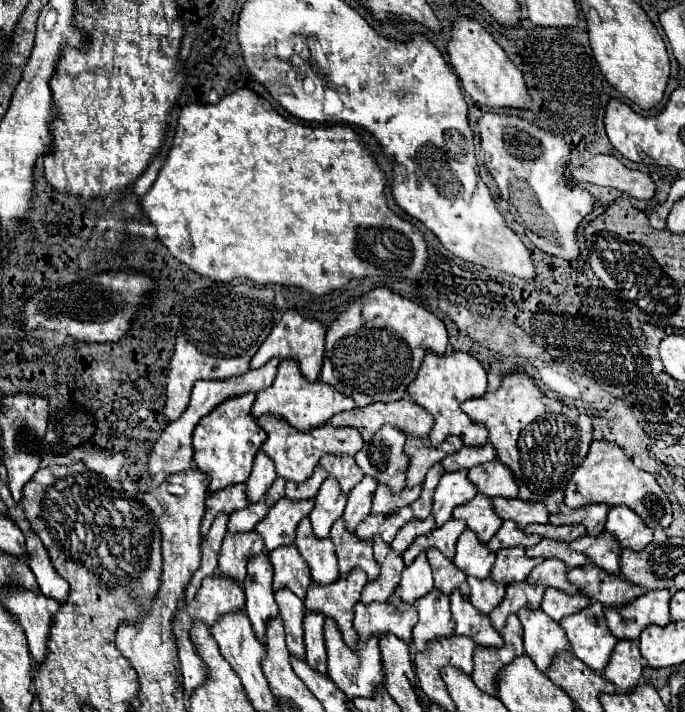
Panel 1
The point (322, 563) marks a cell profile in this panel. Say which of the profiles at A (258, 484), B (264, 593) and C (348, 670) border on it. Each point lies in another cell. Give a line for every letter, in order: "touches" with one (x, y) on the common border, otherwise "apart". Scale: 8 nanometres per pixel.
A: apart
B: apart
C: apart

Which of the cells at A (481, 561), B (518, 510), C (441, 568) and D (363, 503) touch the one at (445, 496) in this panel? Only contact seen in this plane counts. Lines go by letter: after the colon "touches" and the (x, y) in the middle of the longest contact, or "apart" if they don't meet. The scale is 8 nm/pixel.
A: apart
B: apart
C: apart
D: apart

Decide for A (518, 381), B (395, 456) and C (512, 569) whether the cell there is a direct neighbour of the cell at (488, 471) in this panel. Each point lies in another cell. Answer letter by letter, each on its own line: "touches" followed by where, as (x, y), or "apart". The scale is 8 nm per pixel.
A: touches (512, 474)
B: apart
C: apart

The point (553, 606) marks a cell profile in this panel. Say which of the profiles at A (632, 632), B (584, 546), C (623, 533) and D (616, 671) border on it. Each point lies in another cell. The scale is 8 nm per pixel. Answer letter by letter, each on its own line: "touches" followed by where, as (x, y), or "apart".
A: apart
B: apart
C: apart
D: apart

